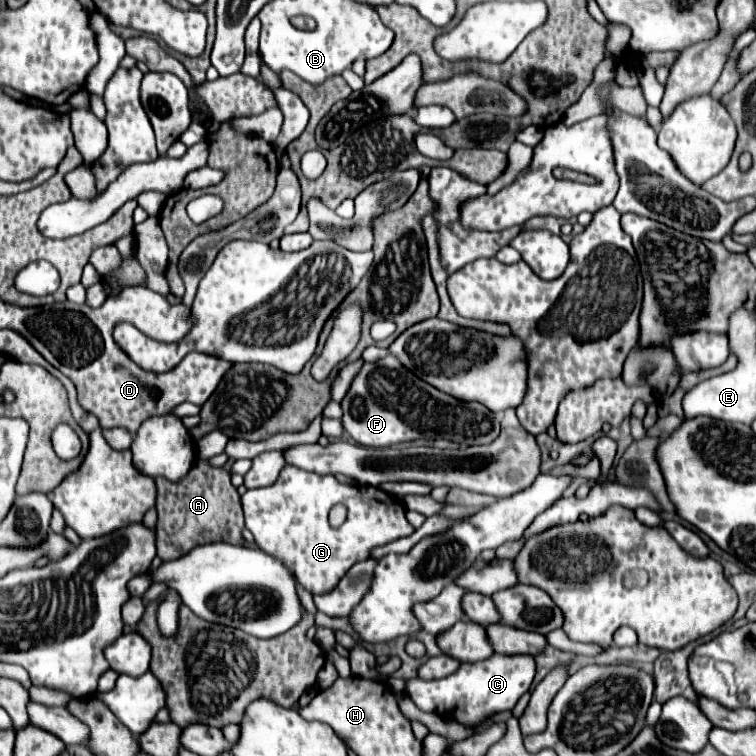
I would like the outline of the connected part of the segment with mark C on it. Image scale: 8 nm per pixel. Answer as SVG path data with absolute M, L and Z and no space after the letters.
M495 654L489 660L461 664L461 668L439 680L407 680L407 694L423 712L435 712L463 724L475 724L491 714L513 710L517 700L531 688L535 676L533 656L501 656Z

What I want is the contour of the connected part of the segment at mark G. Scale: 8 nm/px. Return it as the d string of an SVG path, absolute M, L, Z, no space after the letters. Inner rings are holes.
M285 466L281 470L281 476L277 478L277 484L247 490L241 496L241 504L245 512L245 528L249 528L249 532L255 536L257 546L263 552L269 552L271 556L285 560L285 564L293 568L293 574L297 576L297 580L311 594L325 594L333 590L339 584L341 576L345 576L345 572L353 564L369 558L369 552L373 548L415 532L415 528L405 518L405 506L401 504L401 500L393 498L385 490L379 490L375 486L365 486L365 492L363 492L363 486L359 484L353 484L353 486L341 484L337 482L335 476L319 476L313 472L299 470L295 466ZM337 504L343 504L347 508L347 518L339 528L333 528L329 526L327 516L329 516L329 510Z

